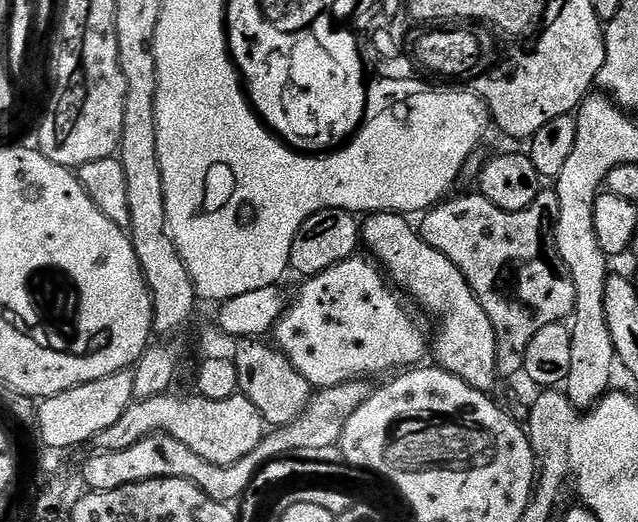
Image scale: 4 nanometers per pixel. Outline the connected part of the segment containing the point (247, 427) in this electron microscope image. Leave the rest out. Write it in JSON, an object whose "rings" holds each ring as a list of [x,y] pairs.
{"rings":[[[165,394],[146,398],[133,404],[110,426],[110,430],[104,433],[102,440],[106,442],[107,451],[117,452],[134,446],[147,436],[163,434],[173,436],[182,446],[190,446],[198,458],[206,458],[211,464],[233,464],[250,450],[254,450],[266,435],[266,425],[262,414],[258,414],[254,402],[239,394],[221,400],[211,400],[199,394],[192,396],[172,396]]]}

